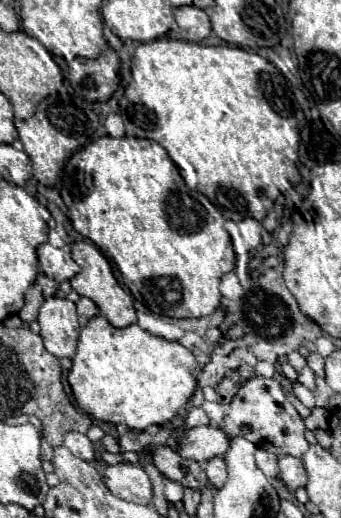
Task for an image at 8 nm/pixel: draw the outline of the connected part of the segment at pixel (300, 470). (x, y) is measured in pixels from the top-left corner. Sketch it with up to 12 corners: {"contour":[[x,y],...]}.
{"contour":[[278,459],[280,479],[290,491],[306,485],[302,459]]}

